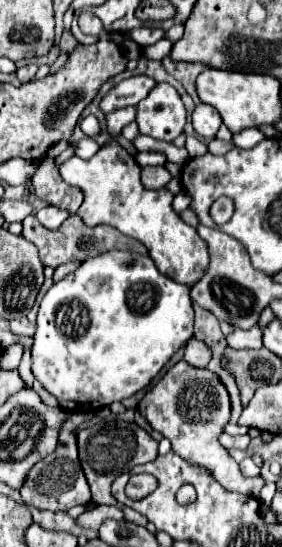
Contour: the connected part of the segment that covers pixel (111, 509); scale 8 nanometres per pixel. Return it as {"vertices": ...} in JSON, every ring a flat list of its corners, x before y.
{"vertices":[[98,506,98,510,80,514,80,516,76,518,76,522,78,522,78,526,82,526,82,528,98,530,106,518,116,518,116,520,120,520,120,518,122,518,120,508,116,508,116,506]]}

